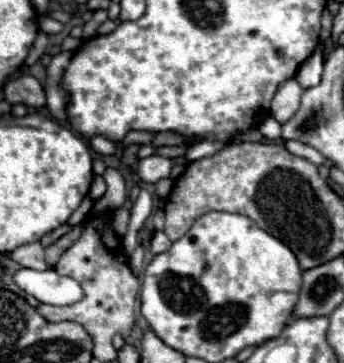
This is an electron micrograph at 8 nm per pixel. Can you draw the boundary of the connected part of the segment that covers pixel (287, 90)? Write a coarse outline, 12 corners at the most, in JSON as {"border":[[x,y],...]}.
{"border":[[288,79],[272,99],[272,117],[286,123],[304,89]]}

